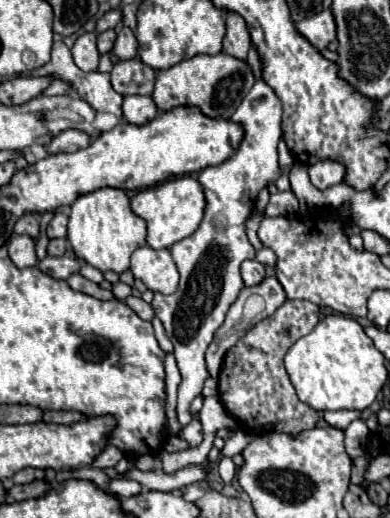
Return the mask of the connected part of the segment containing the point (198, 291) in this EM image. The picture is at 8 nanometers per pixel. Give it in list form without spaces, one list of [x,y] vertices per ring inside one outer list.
[[[257,80],[255,86],[243,98],[241,106],[231,116],[231,122],[239,124],[245,132],[239,148],[223,164],[201,170],[197,178],[205,192],[207,206],[199,228],[171,248],[173,260],[181,274],[179,288],[169,296],[155,292],[151,304],[155,316],[163,322],[165,332],[175,346],[175,358],[183,378],[177,396],[177,420],[181,428],[193,420],[189,412],[191,400],[201,394],[203,382],[209,378],[205,350],[211,344],[217,328],[223,324],[227,310],[231,308],[231,304],[237,300],[239,292],[245,286],[239,268],[243,260],[255,258],[255,248],[251,246],[245,234],[245,222],[255,208],[257,194],[265,186],[277,182],[277,178],[281,176],[277,164],[277,144],[281,140],[281,114],[283,114],[281,100],[263,80]]]

